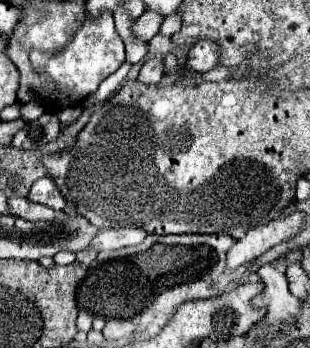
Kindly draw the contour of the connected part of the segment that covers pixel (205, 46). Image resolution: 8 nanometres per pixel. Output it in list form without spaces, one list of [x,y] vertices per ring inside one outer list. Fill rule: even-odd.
[[[201,39],[197,41],[189,53],[187,53],[187,65],[193,69],[193,71],[209,71],[213,67],[217,67],[217,57],[219,57],[219,47],[213,43],[213,41],[207,41],[207,39]]]

